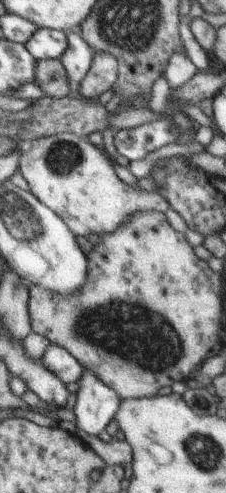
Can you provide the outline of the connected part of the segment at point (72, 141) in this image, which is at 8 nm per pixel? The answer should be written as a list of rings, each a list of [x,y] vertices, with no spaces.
[[[56,134],[24,143],[19,155],[19,170],[29,183],[30,192],[58,217],[65,221],[74,235],[98,235],[115,232],[136,212],[163,213],[171,205],[158,192],[141,190],[124,183],[116,175],[113,162],[92,145],[88,137],[74,134]]]

